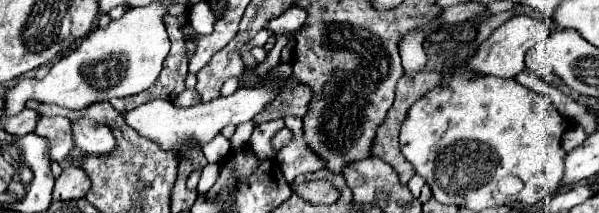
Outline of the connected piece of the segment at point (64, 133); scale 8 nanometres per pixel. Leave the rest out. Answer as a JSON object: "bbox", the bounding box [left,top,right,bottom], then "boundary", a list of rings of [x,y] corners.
{"bbox":[34,116,72,161],"boundary":[[[42,116],[34,133],[47,139],[50,161],[62,161],[70,153],[70,149],[66,149],[66,145],[72,141],[68,139],[68,119],[66,117]]]}

